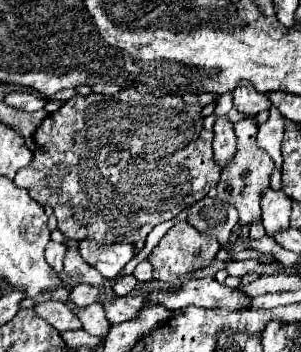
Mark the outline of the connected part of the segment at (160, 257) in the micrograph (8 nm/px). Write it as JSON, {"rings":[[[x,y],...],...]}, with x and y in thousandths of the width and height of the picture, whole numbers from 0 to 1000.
{"rings":[[[598,628],[571,651],[558,651],[558,662],[538,673],[538,685],[492,724],[492,741],[512,759],[512,793],[545,798],[545,804],[585,804],[598,793],[611,793],[618,776],[698,753],[704,736],[718,730],[724,707],[731,707],[731,696],[704,668],[664,662],[645,645],[631,645],[618,628]]]}

